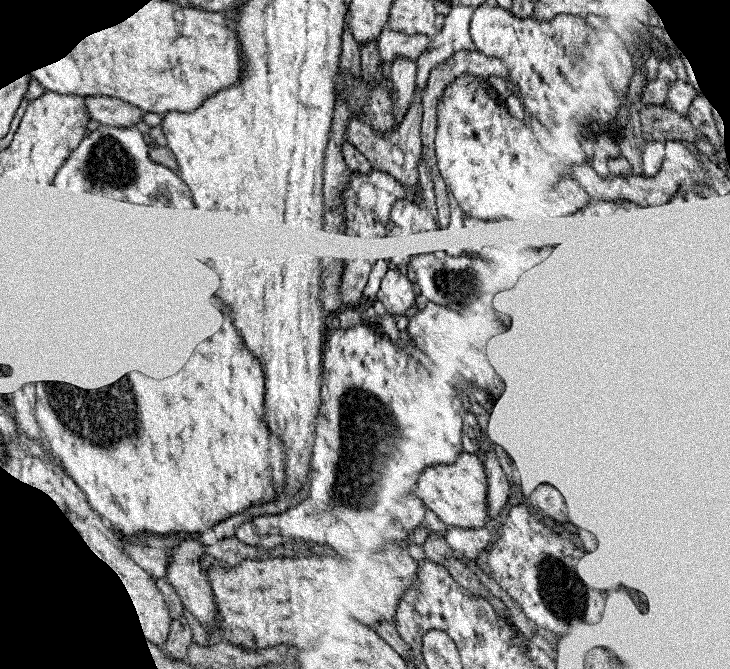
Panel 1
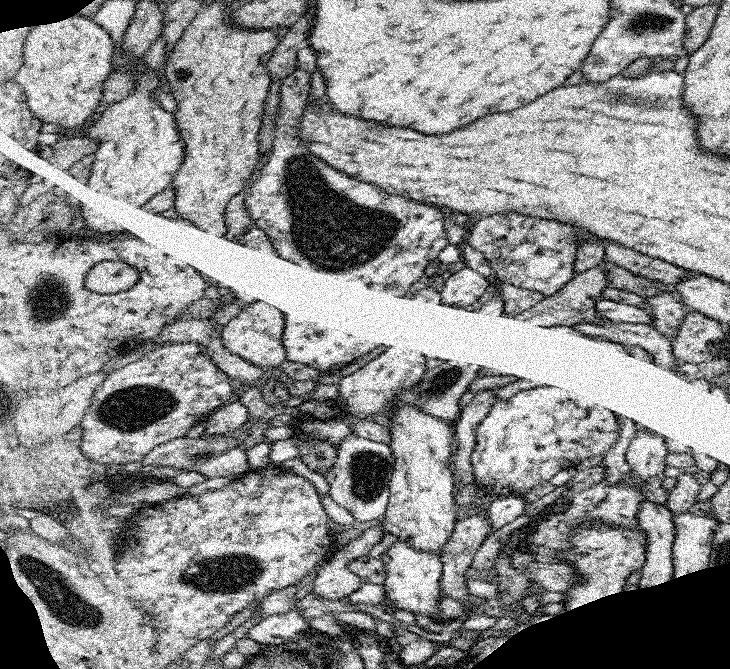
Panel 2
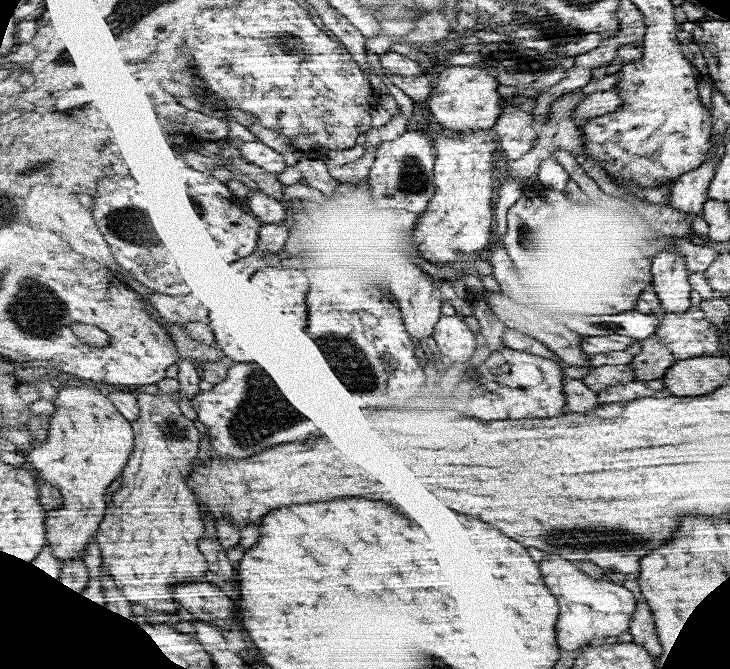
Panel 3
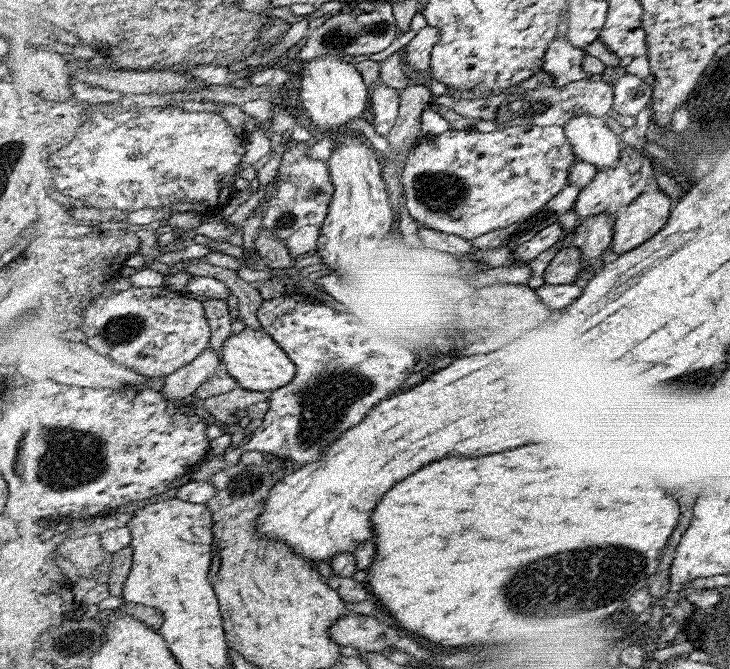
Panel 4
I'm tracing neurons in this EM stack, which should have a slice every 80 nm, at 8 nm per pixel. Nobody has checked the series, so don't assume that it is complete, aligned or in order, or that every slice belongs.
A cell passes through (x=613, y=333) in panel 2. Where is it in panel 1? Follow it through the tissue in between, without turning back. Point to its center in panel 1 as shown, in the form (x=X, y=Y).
(x=454, y=35)

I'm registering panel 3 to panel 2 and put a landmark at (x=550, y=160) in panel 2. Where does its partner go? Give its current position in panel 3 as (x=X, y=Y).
(x=516, y=473)

